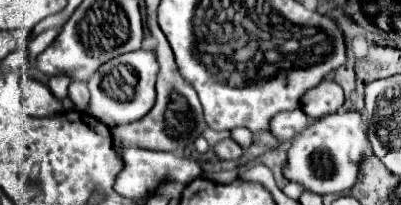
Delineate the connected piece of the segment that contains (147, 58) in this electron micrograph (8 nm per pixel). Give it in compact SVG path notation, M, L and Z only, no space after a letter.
M136 50L136 52L122 54L118 58L112 58L110 62L102 64L88 80L90 104L86 112L102 120L110 128L116 124L126 124L142 118L144 114L150 112L150 108L156 102L154 84L156 84L158 70L160 66L156 62L156 54L150 50Z

